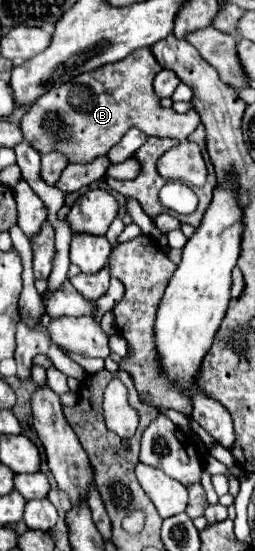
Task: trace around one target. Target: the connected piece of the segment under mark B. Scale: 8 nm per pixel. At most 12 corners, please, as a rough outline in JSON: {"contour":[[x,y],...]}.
{"contour":[[143,47],[41,95],[19,125],[39,153],[105,155],[131,127],[185,141]]}

